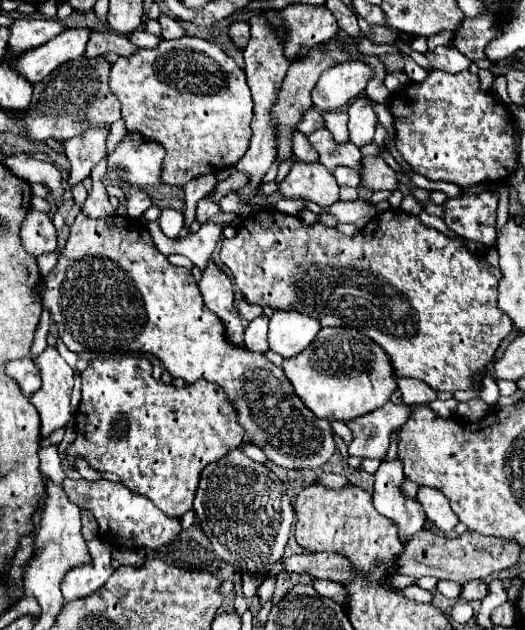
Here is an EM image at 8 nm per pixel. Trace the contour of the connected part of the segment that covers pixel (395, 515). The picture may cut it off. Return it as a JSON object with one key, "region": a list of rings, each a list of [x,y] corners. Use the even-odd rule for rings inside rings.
{"region":[[[398,457],[392,461],[382,461],[374,473],[374,479],[376,511],[398,525],[402,543],[410,541],[424,527],[426,515],[420,511],[420,505],[414,499],[404,499],[400,495],[400,483],[404,481],[402,461]]]}

